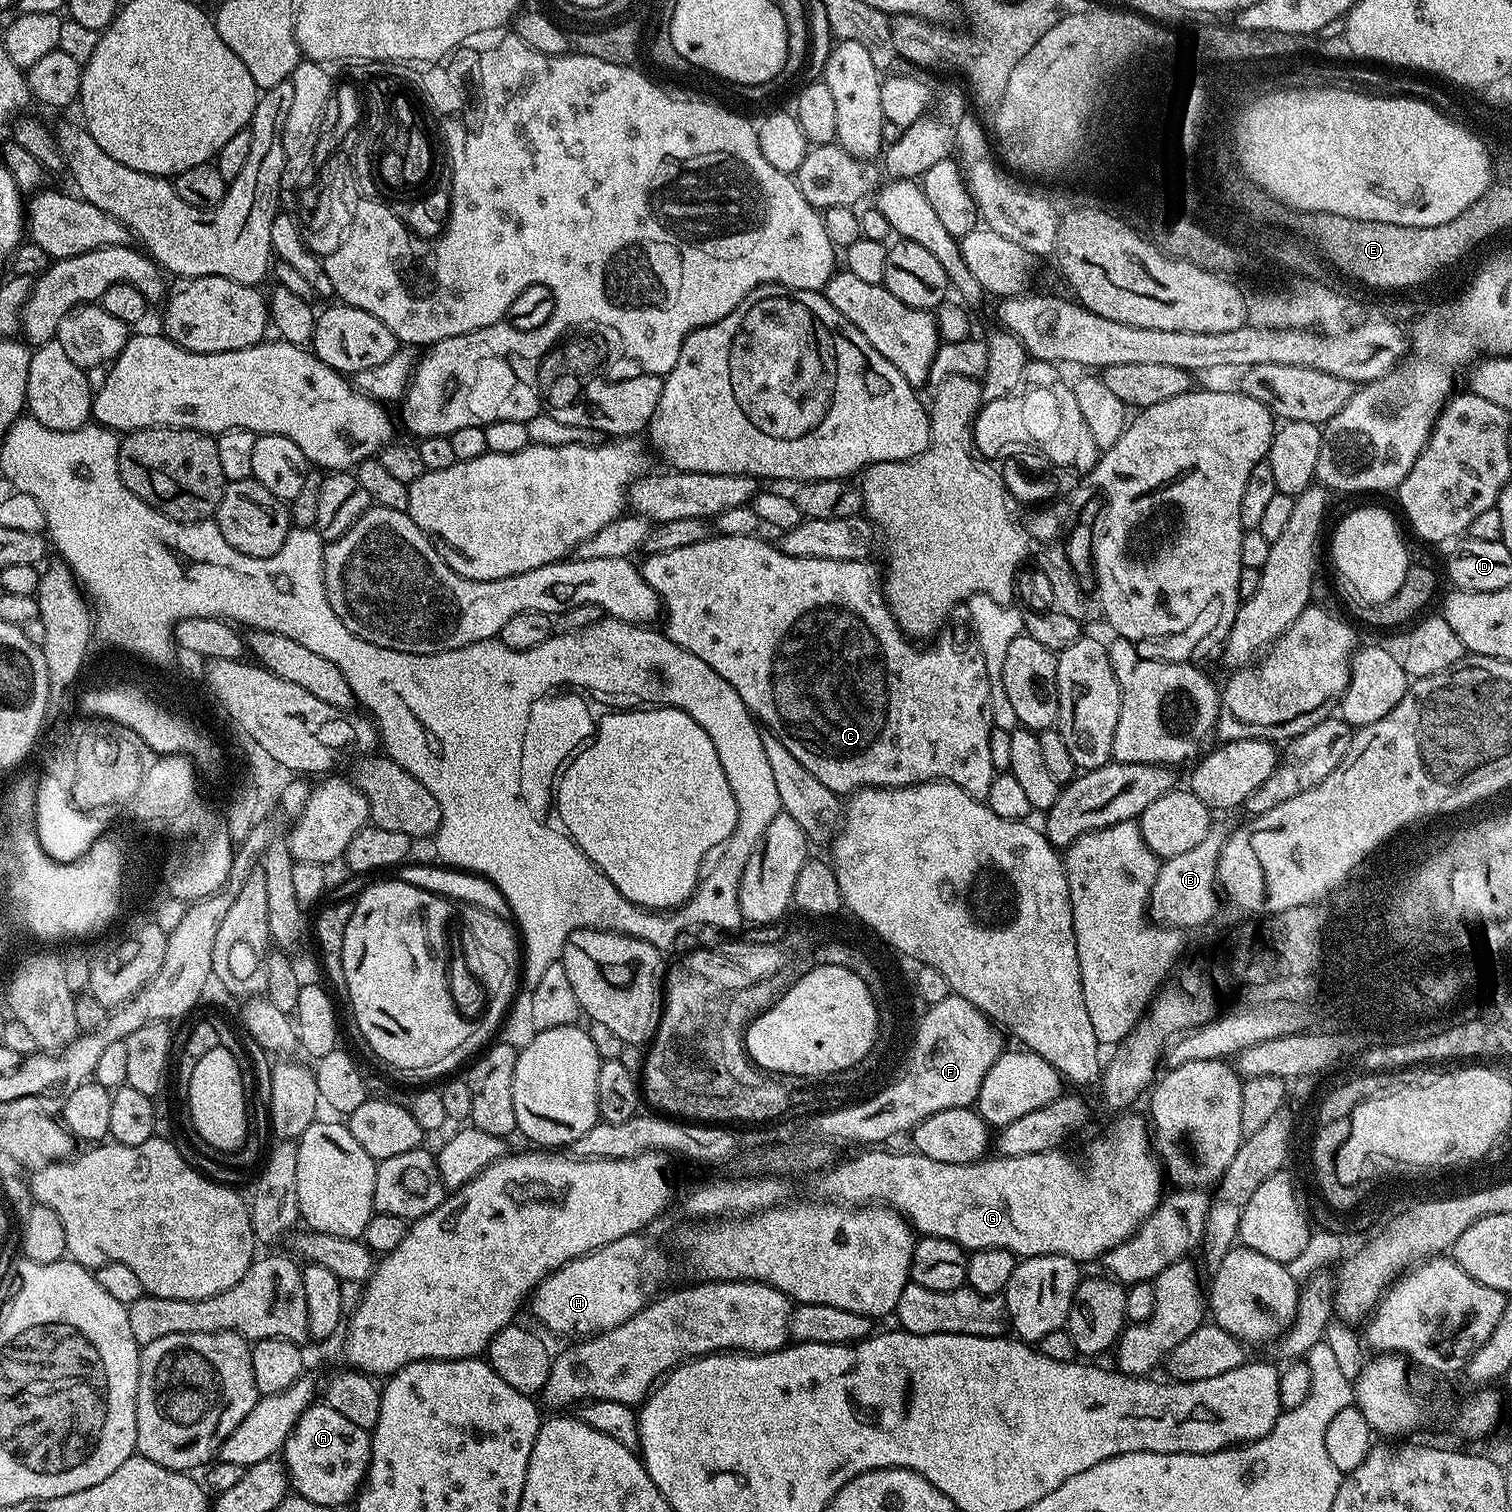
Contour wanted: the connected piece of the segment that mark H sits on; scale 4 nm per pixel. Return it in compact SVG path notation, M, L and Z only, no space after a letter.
M633 1234L618 1238L618 1242L610 1242L598 1250L587 1252L577 1260L567 1260L556 1271L549 1272L530 1297L530 1308L532 1304L532 1312L540 1319L541 1326L560 1336L587 1338L614 1326L622 1326L622 1322L641 1312L653 1295L651 1292L656 1288L656 1280L662 1279L668 1272L668 1260L663 1250L651 1244L646 1237L644 1234Z

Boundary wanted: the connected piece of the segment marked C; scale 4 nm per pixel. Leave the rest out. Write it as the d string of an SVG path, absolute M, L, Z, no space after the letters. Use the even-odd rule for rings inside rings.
M719 534L709 535L708 539L702 542L694 542L694 546L678 546L678 550L666 550L665 552L653 552L645 555L644 564L639 565L640 573L646 578L646 582L657 592L662 601L662 631L665 636L678 646L682 646L682 650L686 650L690 654L694 654L694 658L702 658L702 662L706 662L706 666L710 666L714 671L726 678L726 682L730 682L730 686L734 686L734 690L738 694L738 698L742 698L742 702L748 707L753 717L771 735L778 738L778 742L782 742L782 746L786 746L786 750L790 750L790 754L794 754L794 758L798 758L798 762L802 762L802 766L806 766L806 770L810 770L810 774L814 774L814 778L818 778L818 782L822 782L822 786L826 786L831 792L837 794L851 794L859 792L862 788L907 788L909 784L927 784L929 780L942 780L950 784L957 784L962 790L966 790L966 794L970 794L975 800L987 801L990 794L990 782L994 782L994 778L998 774L994 762L990 762L990 734L994 727L992 722L992 707L990 706L990 678L986 674L986 658L982 658L982 650L980 643L976 640L976 634L972 631L967 623L952 624L940 629L938 635L931 641L929 648L919 648L919 643L913 642L909 637L904 635L904 631L900 629L900 623L892 617L892 611L888 609L887 599L882 591L882 572L872 565L868 560L827 560L826 558L796 558L790 554L783 552L775 543L767 544L766 541L760 540L759 535L755 536L722 536Z

